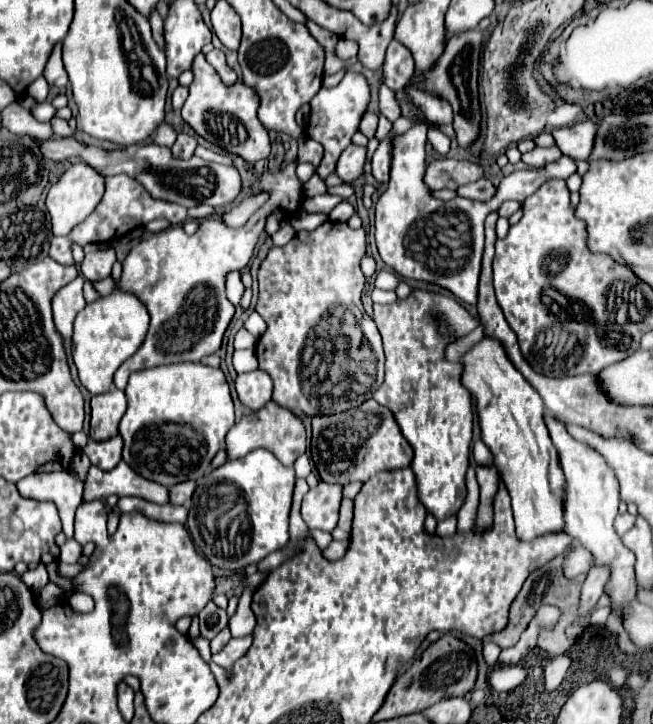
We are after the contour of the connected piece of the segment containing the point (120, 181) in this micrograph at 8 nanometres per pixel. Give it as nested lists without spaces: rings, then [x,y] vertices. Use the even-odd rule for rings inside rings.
[[[115,175],[115,177],[104,177],[105,192],[101,203],[97,205],[97,209],[81,223],[77,225],[67,237],[56,237],[51,239],[49,257],[55,259],[61,265],[71,265],[73,263],[73,255],[71,255],[71,247],[73,245],[87,245],[87,243],[105,243],[111,241],[115,237],[121,237],[129,231],[133,231],[135,227],[143,227],[149,221],[157,219],[157,217],[165,217],[171,221],[171,225],[183,225],[187,219],[187,209],[175,203],[165,203],[165,201],[157,201],[153,199],[139,182],[127,175]]]

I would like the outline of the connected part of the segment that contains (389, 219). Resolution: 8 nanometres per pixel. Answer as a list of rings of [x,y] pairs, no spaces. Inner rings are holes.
[[[417,123],[415,127],[411,127],[405,135],[399,135],[393,141],[393,161],[391,161],[391,179],[387,189],[383,191],[383,195],[379,197],[377,205],[375,205],[375,239],[377,239],[377,249],[381,259],[401,277],[405,279],[417,279],[417,281],[427,281],[433,285],[439,285],[443,289],[449,289],[457,299],[469,303],[469,305],[477,305],[477,283],[479,283],[479,271],[481,271],[481,255],[484,251],[485,217],[489,213],[493,213],[495,209],[501,207],[503,201],[519,201],[523,203],[529,195],[533,195],[539,185],[543,185],[547,179],[569,179],[575,171],[577,165],[573,159],[569,157],[561,157],[555,163],[549,163],[543,169],[529,169],[529,171],[513,171],[509,177],[505,177],[499,187],[497,193],[491,201],[485,203],[477,203],[471,199],[461,199],[455,197],[453,201],[441,201],[435,199],[431,195],[431,189],[425,185],[423,177],[425,177],[425,143],[427,143],[427,125],[425,123]]]

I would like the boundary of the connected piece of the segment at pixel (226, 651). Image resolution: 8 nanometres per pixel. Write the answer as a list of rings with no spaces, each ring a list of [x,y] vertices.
[[[253,635],[231,639],[219,653],[215,653],[211,657],[211,661],[217,663],[217,665],[221,665],[221,667],[225,667],[232,674],[233,663],[251,647],[251,643],[253,643]]]

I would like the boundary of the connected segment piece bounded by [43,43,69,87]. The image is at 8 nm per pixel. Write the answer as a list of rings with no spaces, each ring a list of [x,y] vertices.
[[[61,43],[55,45],[49,61],[47,61],[47,67],[45,67],[45,79],[51,87],[65,87],[69,77],[67,77],[67,71],[63,67],[63,61],[61,61]]]

